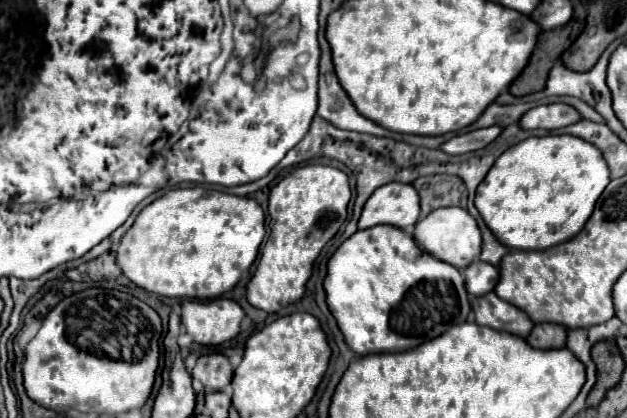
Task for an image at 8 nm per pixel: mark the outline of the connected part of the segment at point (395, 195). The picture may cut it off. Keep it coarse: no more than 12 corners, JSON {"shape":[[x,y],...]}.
{"shape":[[411,184],[377,188],[363,206],[359,228],[419,220]]}

